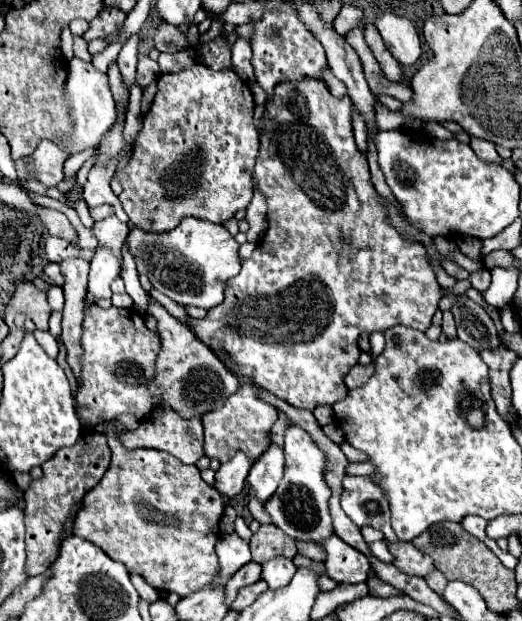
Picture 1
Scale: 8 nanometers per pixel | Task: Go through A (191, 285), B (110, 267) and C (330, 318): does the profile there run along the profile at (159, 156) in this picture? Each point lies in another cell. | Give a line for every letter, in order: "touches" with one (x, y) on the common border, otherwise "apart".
A: touches (177, 224)
B: apart
C: touches (255, 160)

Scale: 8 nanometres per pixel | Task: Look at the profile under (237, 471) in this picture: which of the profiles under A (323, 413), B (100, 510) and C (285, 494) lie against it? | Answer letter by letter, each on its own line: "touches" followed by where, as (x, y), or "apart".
A: apart
B: touches (217, 491)
C: apart

